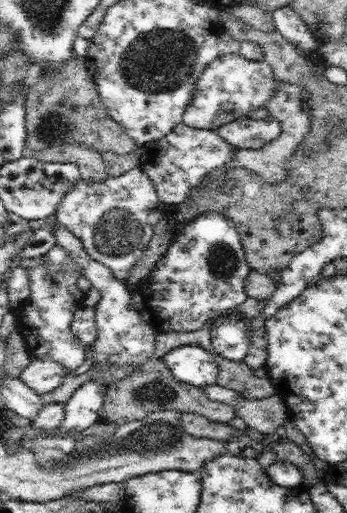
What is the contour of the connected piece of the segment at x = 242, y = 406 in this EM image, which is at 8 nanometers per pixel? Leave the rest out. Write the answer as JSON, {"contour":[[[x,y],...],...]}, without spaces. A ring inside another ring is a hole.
{"contour":[[[216,383],[203,389],[216,402],[224,402],[236,408],[237,416],[268,435],[274,427],[289,419],[289,409],[282,395],[276,393],[266,399],[246,398],[238,392]]]}

